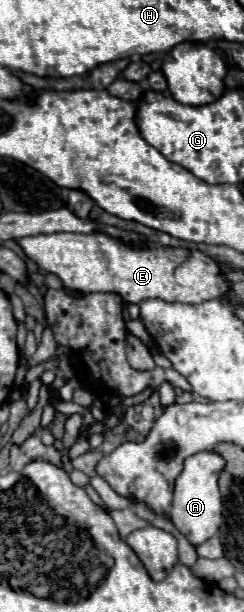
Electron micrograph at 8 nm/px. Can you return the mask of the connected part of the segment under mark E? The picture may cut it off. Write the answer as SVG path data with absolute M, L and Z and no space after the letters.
M52 233L32 235L16 241L22 251L46 273L60 277L66 289L96 293L118 293L126 303L144 299L162 299L168 303L202 303L224 297L228 283L222 275L224 265L212 261L198 249L162 249L162 247L130 247L104 233Z

